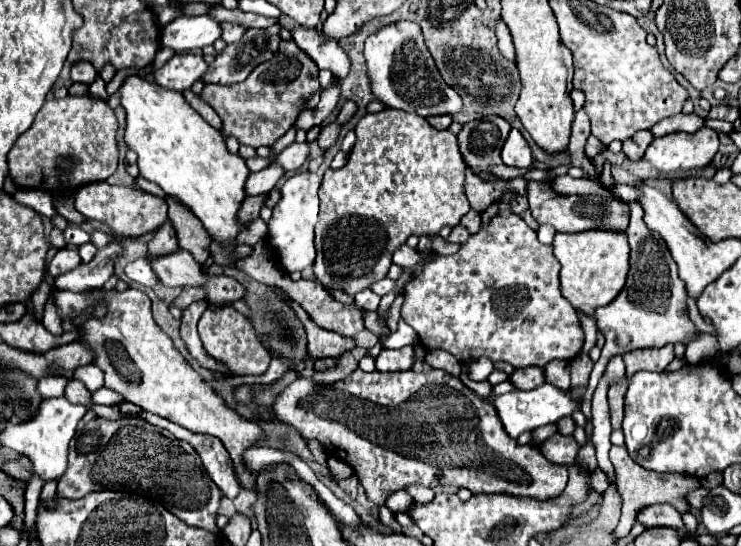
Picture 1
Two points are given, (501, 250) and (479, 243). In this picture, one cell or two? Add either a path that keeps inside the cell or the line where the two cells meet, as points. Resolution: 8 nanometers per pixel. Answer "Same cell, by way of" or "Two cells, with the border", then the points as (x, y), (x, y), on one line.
Same cell, by way of (490, 246)

